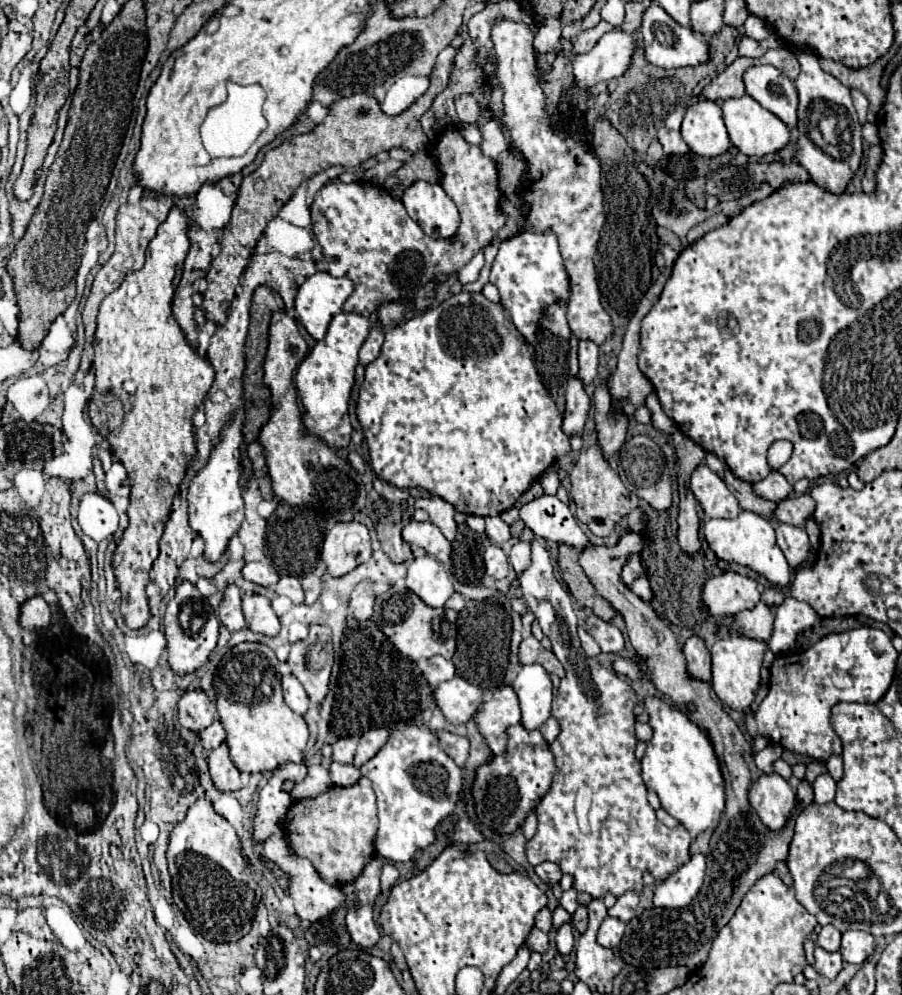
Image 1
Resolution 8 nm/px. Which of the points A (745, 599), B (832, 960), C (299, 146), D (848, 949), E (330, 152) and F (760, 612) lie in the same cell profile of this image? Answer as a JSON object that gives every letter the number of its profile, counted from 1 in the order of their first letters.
{"A":1,"B":2,"C":3,"D":4,"E":3,"F":5}

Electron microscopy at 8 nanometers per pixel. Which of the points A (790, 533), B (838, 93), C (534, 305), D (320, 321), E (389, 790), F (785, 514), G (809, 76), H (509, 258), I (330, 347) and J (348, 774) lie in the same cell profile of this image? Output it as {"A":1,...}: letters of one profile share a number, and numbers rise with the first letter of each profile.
{"A":1,"B":2,"C":3,"D":4,"E":5,"F":6,"G":2,"H":3,"I":7,"J":8}

